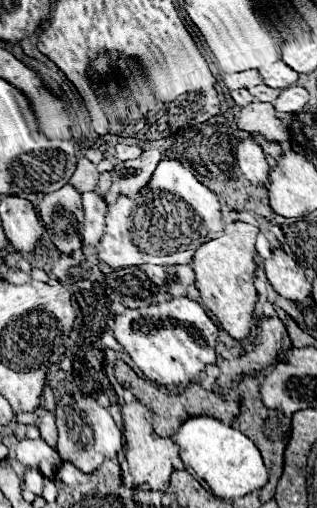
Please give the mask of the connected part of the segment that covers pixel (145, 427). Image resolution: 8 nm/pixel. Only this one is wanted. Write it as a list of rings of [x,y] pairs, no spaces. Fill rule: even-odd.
[[[132,401],[122,407],[126,461],[121,463],[122,480],[127,487],[140,487],[152,491],[166,491],[170,485],[170,475],[174,471],[172,461],[178,457],[178,445],[172,439],[162,439],[152,429],[152,413],[140,403]]]

